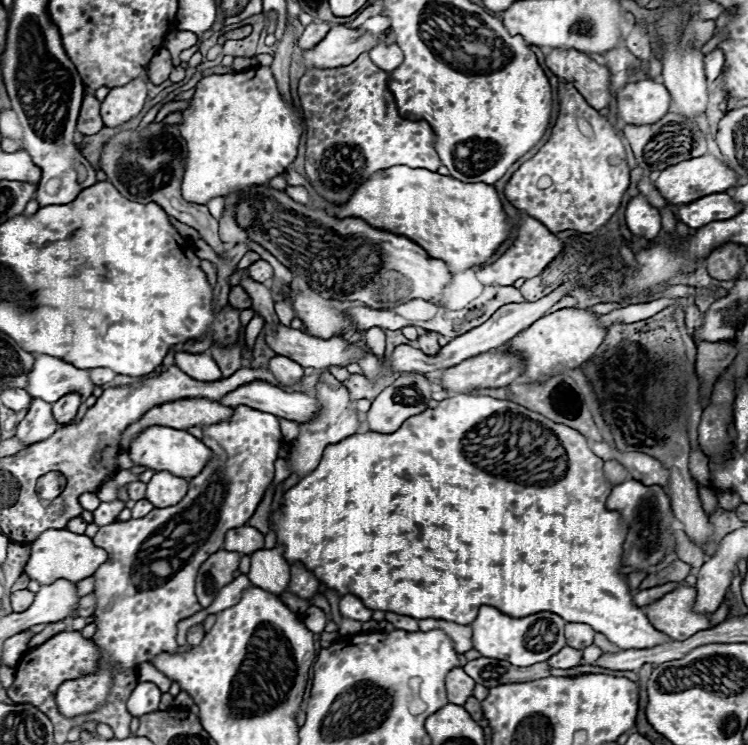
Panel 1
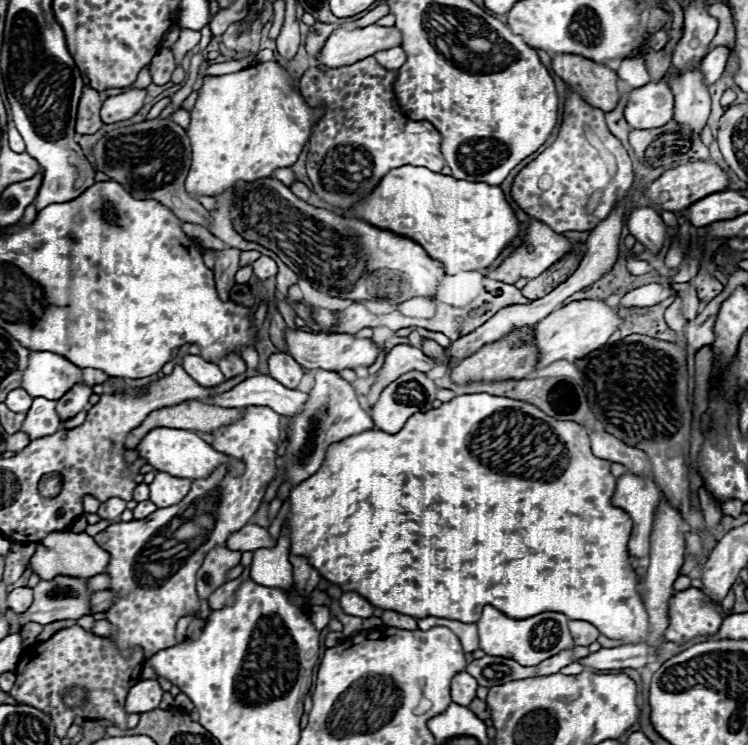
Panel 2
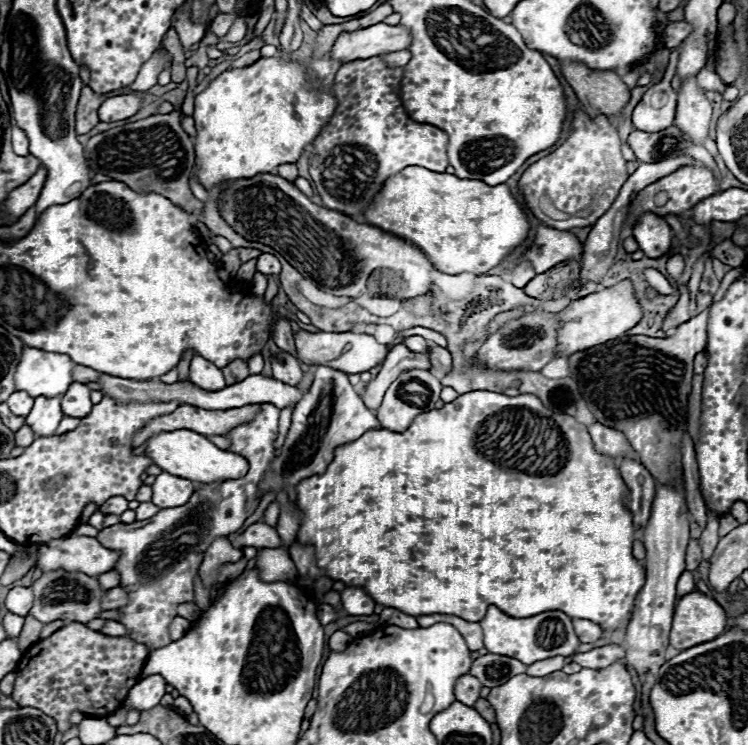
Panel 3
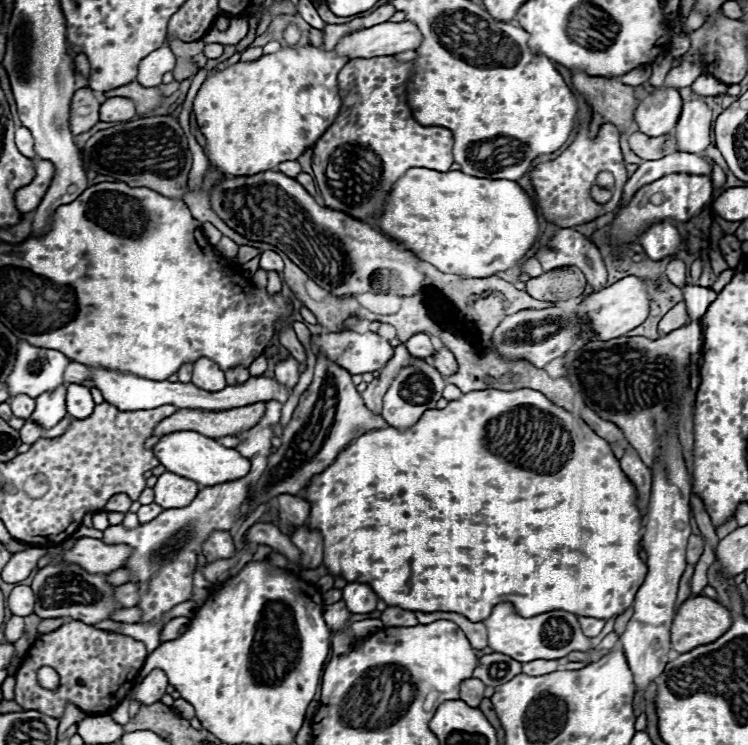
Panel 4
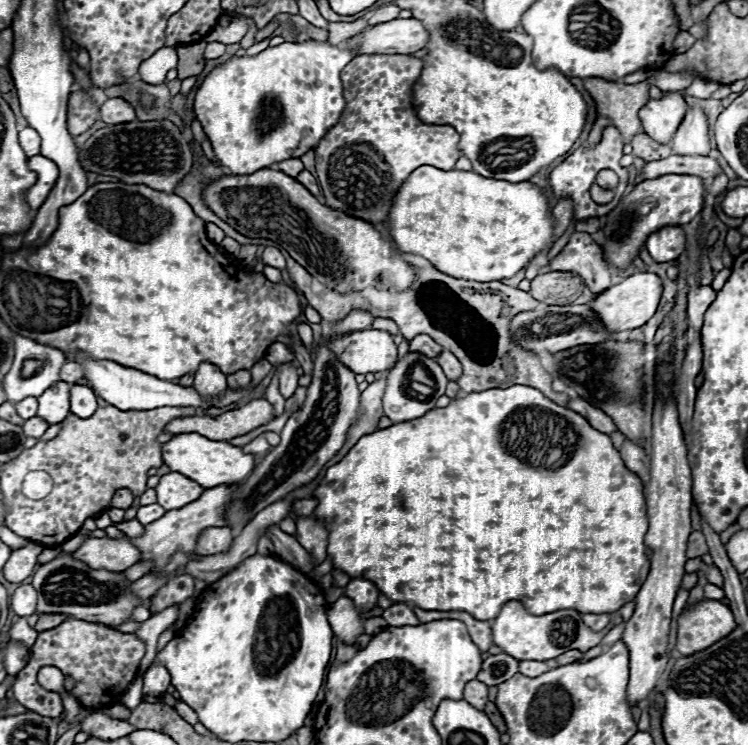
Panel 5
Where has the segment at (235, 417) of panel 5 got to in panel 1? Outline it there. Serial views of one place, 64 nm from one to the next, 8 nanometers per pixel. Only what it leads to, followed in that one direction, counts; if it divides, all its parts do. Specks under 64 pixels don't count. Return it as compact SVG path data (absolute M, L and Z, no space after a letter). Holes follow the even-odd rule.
M188 398L188 400L176 400L168 404L160 404L150 408L138 422L130 424L122 432L120 446L124 450L130 448L132 440L146 428L150 426L168 426L176 430L188 430L192 426L210 426L210 424L220 424L230 416L234 408L222 406L214 400L206 398Z

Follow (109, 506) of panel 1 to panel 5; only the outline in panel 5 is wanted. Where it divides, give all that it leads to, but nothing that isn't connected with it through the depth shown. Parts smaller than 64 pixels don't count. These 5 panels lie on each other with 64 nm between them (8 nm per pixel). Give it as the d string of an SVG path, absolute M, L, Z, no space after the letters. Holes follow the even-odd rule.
M120 488L120 490L114 494L110 506L112 506L112 508L122 508L122 510L126 510L126 508L132 506L132 502L134 502L132 492L130 492L128 488Z

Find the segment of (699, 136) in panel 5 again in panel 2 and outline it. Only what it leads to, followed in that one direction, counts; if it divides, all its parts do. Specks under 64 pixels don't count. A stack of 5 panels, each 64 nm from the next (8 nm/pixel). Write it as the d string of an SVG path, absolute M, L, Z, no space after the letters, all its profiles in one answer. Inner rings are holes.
M694 68L694 72L670 74L670 88L674 94L674 120L700 134L710 116L710 96L702 74L698 68Z

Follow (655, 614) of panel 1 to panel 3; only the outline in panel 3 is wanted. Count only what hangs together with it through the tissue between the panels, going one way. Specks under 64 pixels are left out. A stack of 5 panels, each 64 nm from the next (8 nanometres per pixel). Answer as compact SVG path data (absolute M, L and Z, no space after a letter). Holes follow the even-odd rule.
M702 592L686 594L678 600L670 630L670 644L676 650L686 650L702 642L718 638L728 624L724 608Z

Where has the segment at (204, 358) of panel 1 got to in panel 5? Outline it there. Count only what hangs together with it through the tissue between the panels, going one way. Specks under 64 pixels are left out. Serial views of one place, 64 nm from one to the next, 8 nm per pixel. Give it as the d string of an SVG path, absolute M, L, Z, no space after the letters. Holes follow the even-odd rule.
M202 362L198 372L194 374L194 390L204 398L204 400L214 400L214 396L220 396L222 392L228 390L226 386L226 374L222 374L214 364Z

